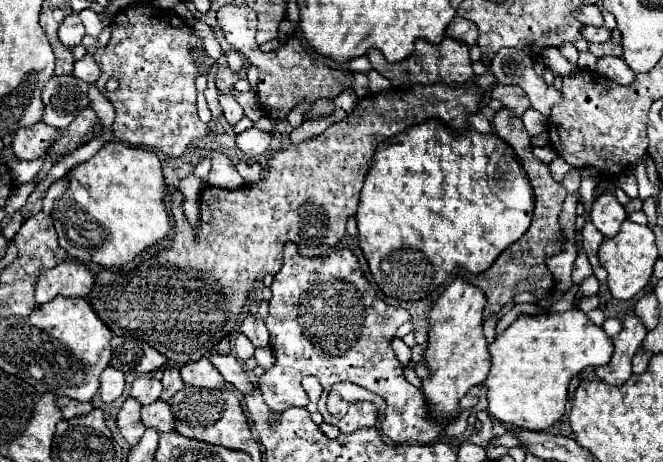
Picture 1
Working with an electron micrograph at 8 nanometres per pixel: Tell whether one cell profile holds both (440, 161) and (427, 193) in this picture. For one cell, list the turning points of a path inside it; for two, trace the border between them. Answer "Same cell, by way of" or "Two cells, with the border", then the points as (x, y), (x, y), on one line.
Same cell, by way of (434, 172)

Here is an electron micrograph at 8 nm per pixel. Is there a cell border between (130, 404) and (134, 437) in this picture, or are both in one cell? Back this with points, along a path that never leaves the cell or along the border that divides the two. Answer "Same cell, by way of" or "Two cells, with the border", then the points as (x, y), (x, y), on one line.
Same cell, by way of (128, 421)

